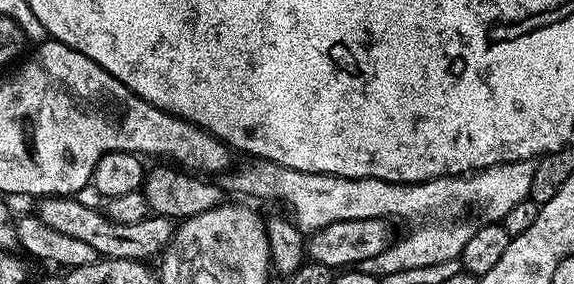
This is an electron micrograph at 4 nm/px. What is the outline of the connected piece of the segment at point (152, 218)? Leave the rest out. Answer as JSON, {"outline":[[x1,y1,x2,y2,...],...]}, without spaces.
{"outline":[[51,195,40,200,41,203,35,208,38,219,43,221,43,225,51,225,51,229,58,230,59,233,67,233,67,237,76,237,79,241,84,241,86,245,91,245,98,256,106,259,140,259,142,261,156,260,165,250,165,246,173,240,175,230,174,220,162,215,150,214,143,221,135,221,135,225,123,225,119,221,111,221,108,214,96,211,93,207,88,207,85,203,80,203,80,198,68,195]]}

